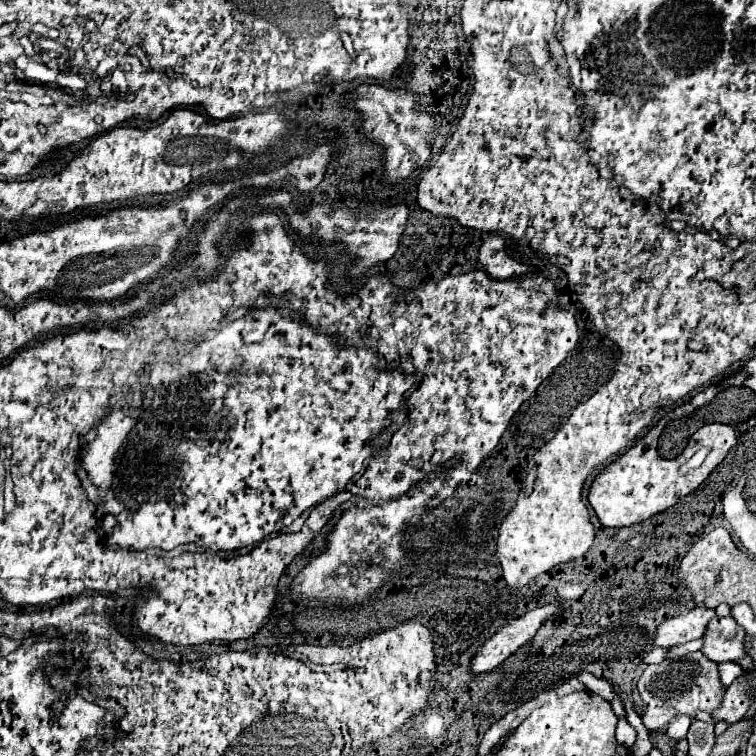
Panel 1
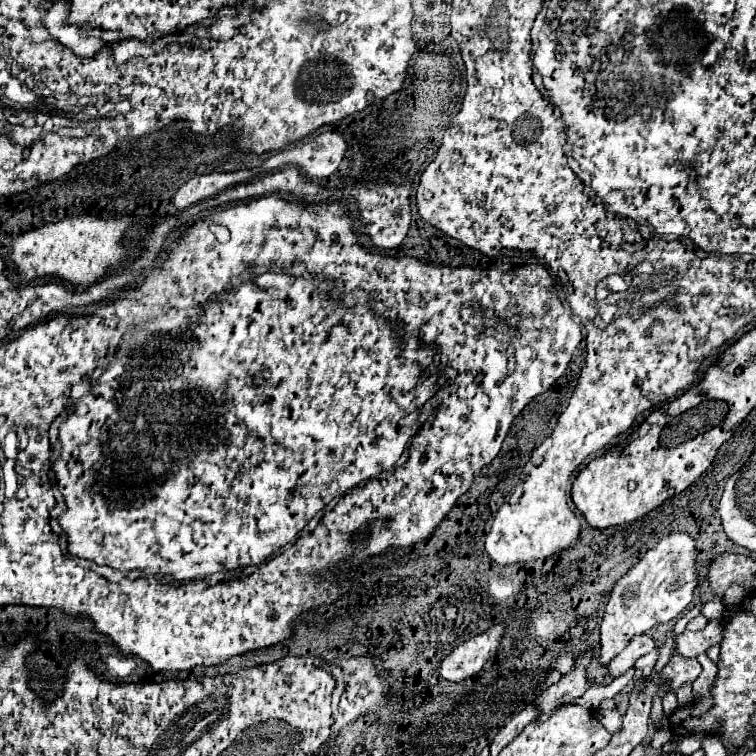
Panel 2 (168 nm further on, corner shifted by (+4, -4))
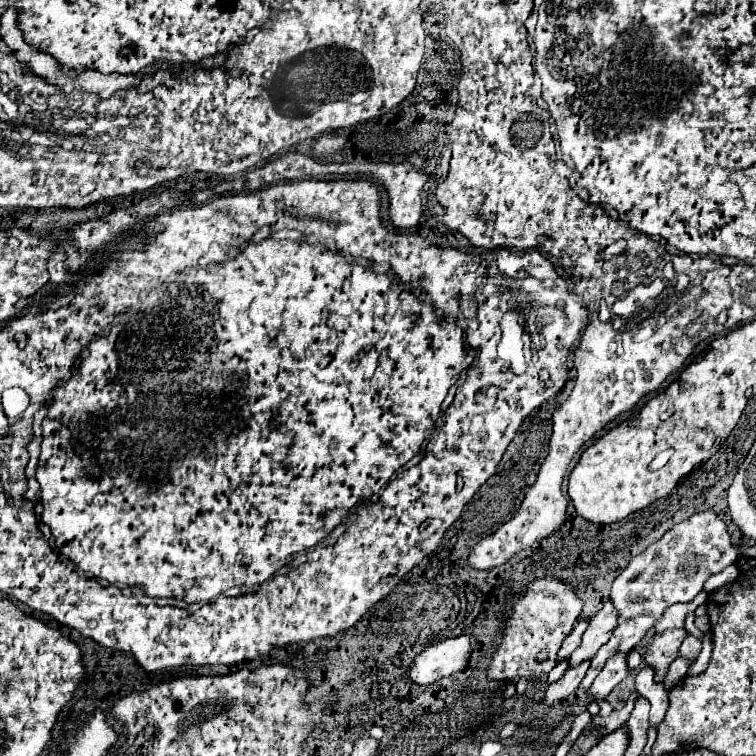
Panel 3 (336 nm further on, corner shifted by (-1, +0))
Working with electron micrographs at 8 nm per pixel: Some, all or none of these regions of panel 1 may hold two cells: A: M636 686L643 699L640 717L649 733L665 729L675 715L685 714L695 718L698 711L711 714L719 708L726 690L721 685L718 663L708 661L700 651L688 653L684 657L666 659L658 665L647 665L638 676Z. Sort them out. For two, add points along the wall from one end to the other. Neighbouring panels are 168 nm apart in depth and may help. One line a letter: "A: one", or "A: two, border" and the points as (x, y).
A: one

